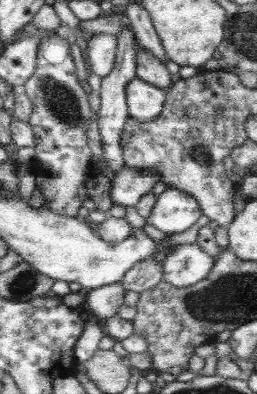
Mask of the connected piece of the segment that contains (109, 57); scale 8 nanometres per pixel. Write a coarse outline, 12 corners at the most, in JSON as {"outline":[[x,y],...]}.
{"outline":[[94,34],[83,40],[94,74],[114,67],[116,35]]}

